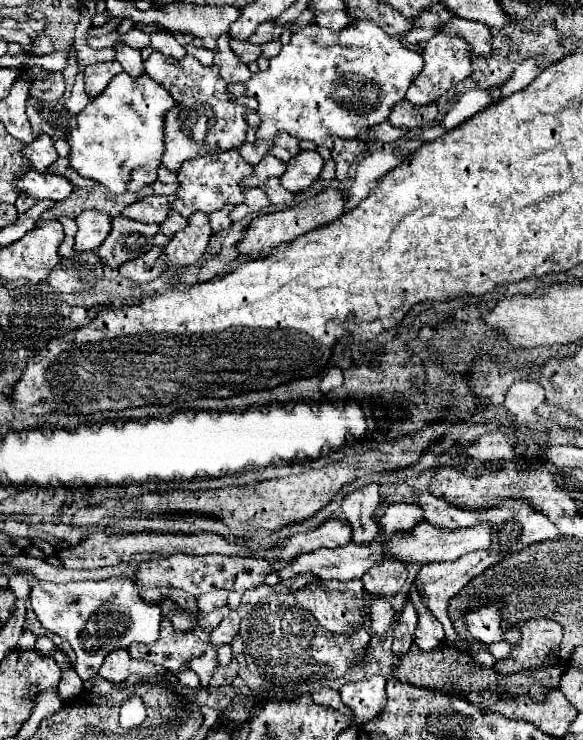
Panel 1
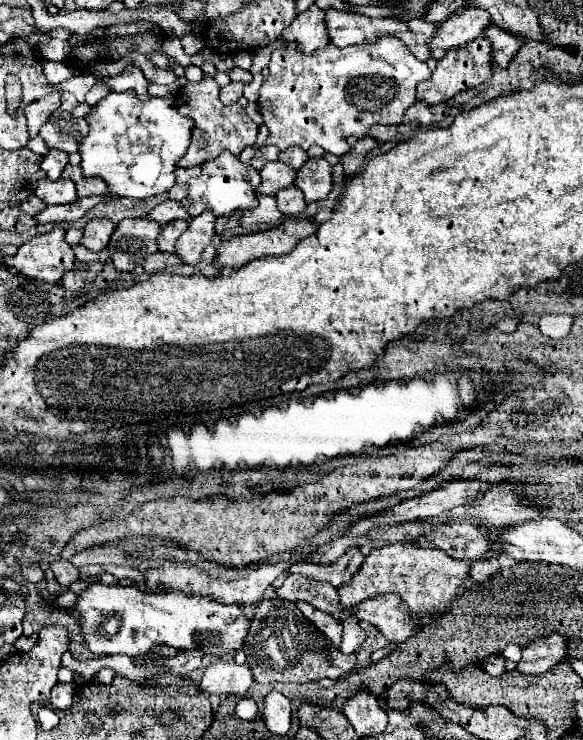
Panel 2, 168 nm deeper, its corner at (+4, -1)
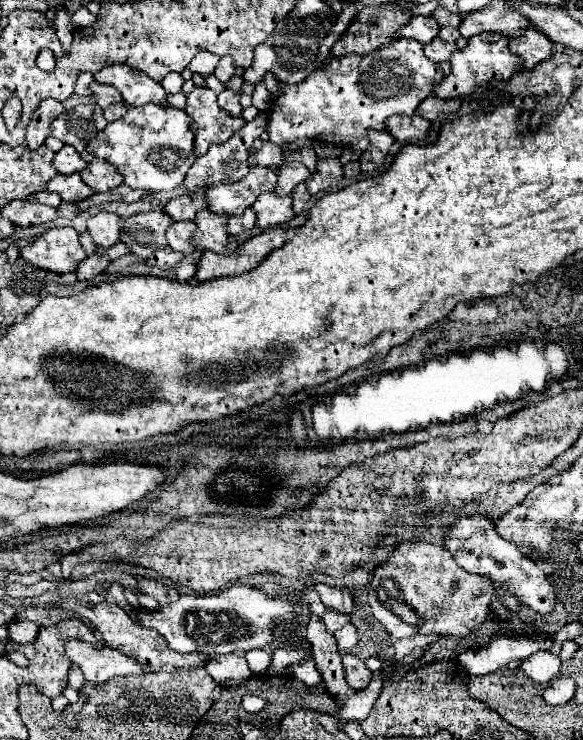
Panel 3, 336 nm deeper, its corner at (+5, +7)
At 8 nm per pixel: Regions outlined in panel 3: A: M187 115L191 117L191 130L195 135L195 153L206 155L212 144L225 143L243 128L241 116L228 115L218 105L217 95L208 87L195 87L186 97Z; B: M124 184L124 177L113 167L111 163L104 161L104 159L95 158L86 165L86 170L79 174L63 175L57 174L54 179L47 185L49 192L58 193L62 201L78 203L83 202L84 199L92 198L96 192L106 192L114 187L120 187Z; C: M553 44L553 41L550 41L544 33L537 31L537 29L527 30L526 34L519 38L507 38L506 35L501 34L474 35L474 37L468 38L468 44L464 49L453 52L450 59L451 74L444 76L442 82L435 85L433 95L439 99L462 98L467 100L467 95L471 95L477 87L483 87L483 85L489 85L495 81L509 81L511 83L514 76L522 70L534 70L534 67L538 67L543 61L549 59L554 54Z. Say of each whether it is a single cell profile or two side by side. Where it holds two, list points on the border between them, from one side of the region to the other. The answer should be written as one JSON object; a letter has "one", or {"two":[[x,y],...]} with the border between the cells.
{"A":"one","B":{"two":[[77,174],[86,182],[96,191]]},"C":{"two":[[510,38],[508,46],[520,58],[524,69]]}}

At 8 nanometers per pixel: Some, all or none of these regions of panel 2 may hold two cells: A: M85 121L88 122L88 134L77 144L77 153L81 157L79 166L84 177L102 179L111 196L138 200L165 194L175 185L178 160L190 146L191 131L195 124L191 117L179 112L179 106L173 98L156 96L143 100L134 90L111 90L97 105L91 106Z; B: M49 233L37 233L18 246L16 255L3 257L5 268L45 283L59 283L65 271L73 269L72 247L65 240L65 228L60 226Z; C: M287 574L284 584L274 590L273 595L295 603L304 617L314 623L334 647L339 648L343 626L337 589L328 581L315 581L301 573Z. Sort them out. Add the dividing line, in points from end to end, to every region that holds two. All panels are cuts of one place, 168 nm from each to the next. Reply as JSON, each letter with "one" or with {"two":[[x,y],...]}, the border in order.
{"A":"one","B":"one","C":{"two":[[295,603],[298,600],[304,600],[340,619]]}}

